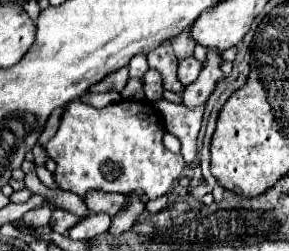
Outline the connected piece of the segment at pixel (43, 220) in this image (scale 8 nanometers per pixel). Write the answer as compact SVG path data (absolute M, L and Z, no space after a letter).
M41 206L39 210L33 210L33 212L27 212L23 216L23 222L31 228L41 228L41 226L47 226L51 220L51 208L49 206Z

